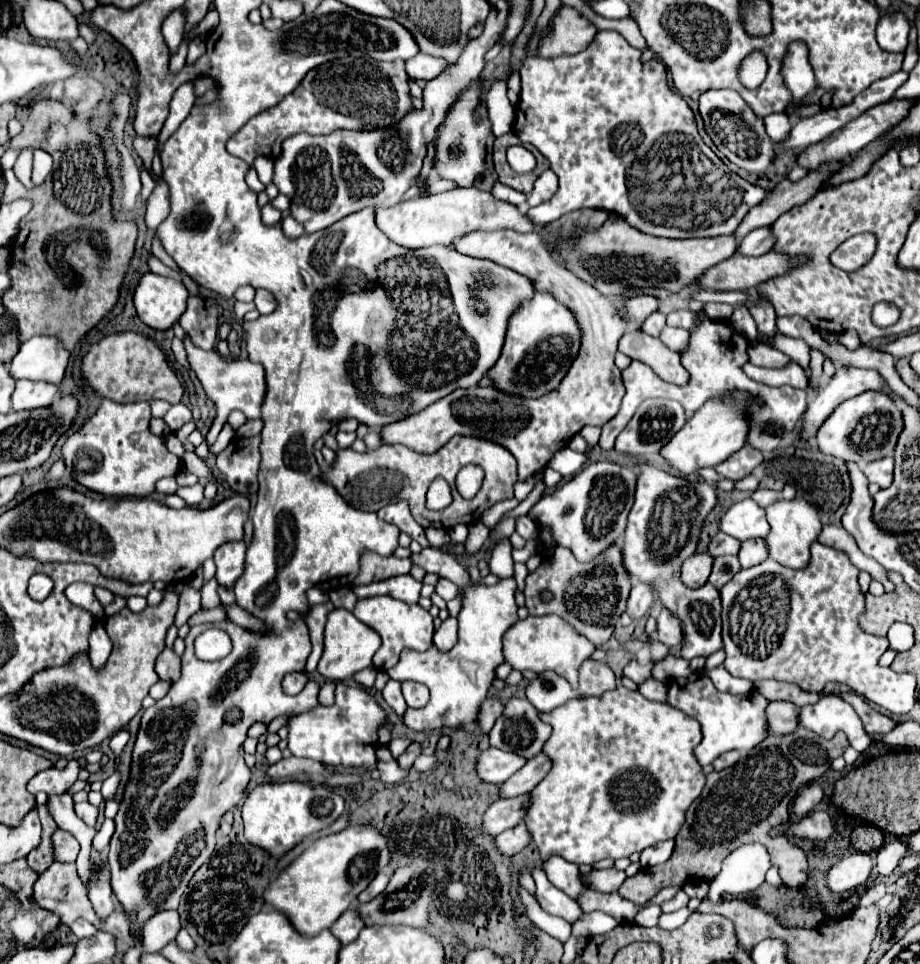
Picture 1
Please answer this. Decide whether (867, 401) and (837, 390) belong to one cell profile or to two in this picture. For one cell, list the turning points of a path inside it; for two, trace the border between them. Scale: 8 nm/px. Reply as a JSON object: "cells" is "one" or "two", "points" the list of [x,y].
{"cells":"two","points":[[813,439],[819,425],[822,425],[822,422],[844,400],[849,400],[851,397],[857,396],[866,390],[889,392]]}

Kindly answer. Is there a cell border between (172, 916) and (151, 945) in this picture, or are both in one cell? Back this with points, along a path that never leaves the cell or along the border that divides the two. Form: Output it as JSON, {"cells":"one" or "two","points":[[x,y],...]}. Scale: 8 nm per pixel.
{"cells":"one","points":[[155,927]]}

